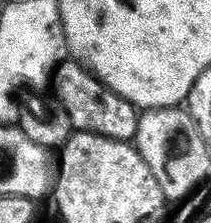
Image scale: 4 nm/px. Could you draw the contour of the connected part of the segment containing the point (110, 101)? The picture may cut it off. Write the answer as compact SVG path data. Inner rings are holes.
M63 59L58 64L52 78L52 86L57 104L68 115L71 126L83 133L104 135L108 139L133 142L140 116L132 102L126 101L116 91L112 91L103 81L95 77L81 61Z

